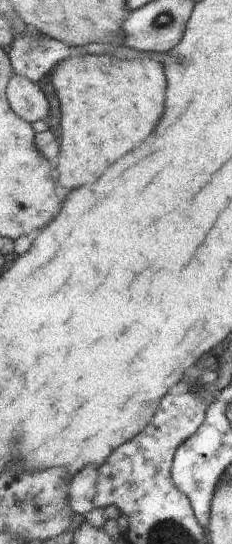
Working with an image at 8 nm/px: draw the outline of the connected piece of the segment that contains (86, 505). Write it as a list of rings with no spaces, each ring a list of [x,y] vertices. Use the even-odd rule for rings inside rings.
[[[89,466],[71,479],[71,510],[80,515],[95,509],[93,498],[97,496],[97,478],[99,468]]]

